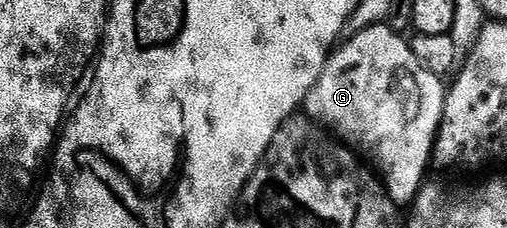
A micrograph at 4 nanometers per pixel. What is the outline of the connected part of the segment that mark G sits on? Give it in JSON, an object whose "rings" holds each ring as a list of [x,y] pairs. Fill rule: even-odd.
{"rings":[[[380,24],[365,28],[360,34],[346,39],[327,59],[321,76],[307,93],[305,114],[311,121],[333,132],[334,137],[346,143],[352,151],[358,152],[364,159],[367,157],[366,161],[374,167],[387,187],[387,195],[395,201],[396,206],[407,208],[414,202],[428,177],[427,165],[430,167],[433,162],[435,138],[439,135],[439,125],[443,119],[444,97],[444,79],[421,68],[421,60],[413,56],[410,41],[400,31]]]}

